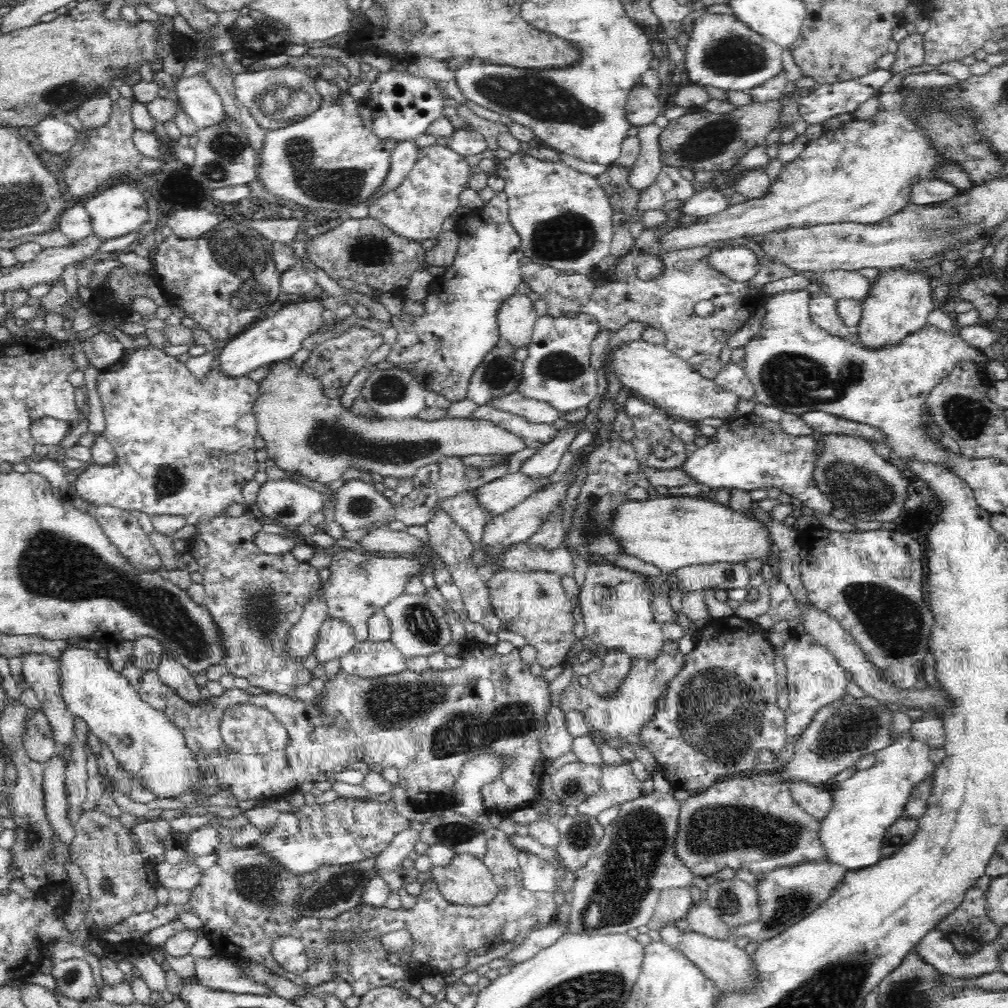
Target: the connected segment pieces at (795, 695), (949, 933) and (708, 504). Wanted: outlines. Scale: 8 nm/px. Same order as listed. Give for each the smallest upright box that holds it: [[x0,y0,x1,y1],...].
[[774,633,851,763],[937,884,1002,953],[609,496,772,574]]

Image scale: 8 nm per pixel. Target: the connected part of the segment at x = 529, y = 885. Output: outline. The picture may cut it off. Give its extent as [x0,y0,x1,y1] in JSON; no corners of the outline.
[518,849,558,892]

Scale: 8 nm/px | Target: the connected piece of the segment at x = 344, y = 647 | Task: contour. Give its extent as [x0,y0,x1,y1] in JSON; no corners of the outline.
[314,620,357,664]

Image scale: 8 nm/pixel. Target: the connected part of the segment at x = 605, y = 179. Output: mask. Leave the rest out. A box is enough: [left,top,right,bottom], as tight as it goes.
[599,165,640,216]

